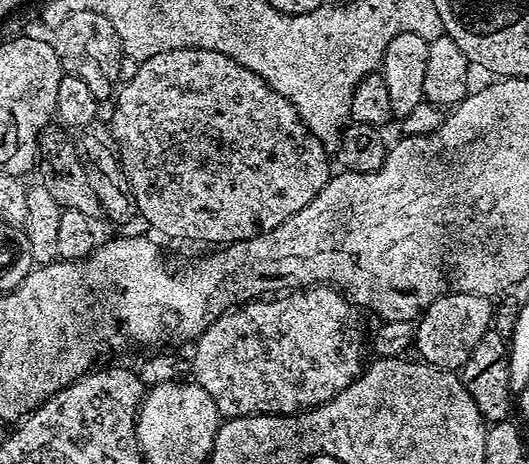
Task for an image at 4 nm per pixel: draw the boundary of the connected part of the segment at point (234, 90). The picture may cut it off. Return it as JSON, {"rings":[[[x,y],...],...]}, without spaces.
{"rings":[[[175,49],[162,51],[139,62],[134,77],[119,86],[115,101],[110,136],[120,158],[120,167],[134,191],[136,212],[141,218],[145,217],[158,232],[165,233],[168,237],[181,237],[184,241],[205,241],[208,247],[223,247],[233,245],[236,241],[249,241],[258,235],[274,231],[274,227],[286,223],[290,215],[298,215],[298,211],[302,211],[302,207],[306,207],[306,203],[310,203],[310,199],[314,199],[314,195],[318,195],[318,191],[322,191],[322,187],[326,187],[328,182],[329,150],[304,125],[300,112],[292,106],[292,102],[278,95],[278,91],[271,89],[257,73],[242,67],[234,59],[218,51]]]}

